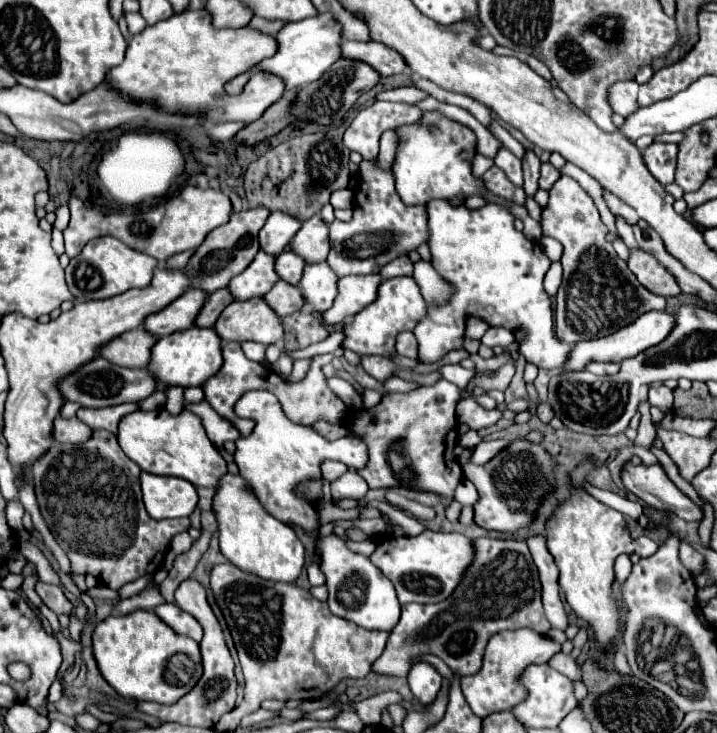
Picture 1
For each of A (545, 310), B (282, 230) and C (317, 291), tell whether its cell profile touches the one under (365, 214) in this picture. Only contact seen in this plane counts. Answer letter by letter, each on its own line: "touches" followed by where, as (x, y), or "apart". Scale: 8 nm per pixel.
A: touches (427, 223)
B: apart
C: touches (331, 269)

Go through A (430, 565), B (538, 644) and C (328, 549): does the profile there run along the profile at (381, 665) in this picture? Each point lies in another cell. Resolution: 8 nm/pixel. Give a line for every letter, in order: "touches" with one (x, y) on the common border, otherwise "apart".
A: touches (453, 590)
B: touches (501, 632)
C: touches (398, 619)

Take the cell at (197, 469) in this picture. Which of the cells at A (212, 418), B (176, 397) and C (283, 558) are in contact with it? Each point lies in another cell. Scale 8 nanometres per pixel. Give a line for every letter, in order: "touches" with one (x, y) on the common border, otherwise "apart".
A: touches (202, 426)
B: touches (173, 414)
C: touches (220, 481)

